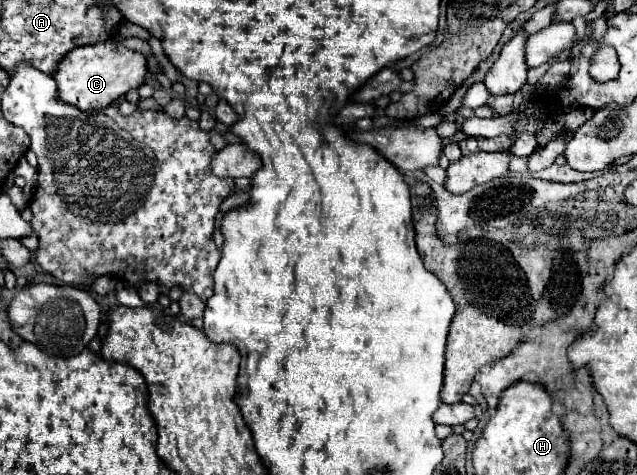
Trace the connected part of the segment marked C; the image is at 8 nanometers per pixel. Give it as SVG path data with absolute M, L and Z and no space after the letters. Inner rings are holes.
M86 45L70 51L66 59L62 59L62 67L54 73L54 81L58 83L60 99L76 105L82 111L104 109L114 103L118 97L126 95L130 89L138 89L148 73L148 61L142 53L118 53L114 45Z

